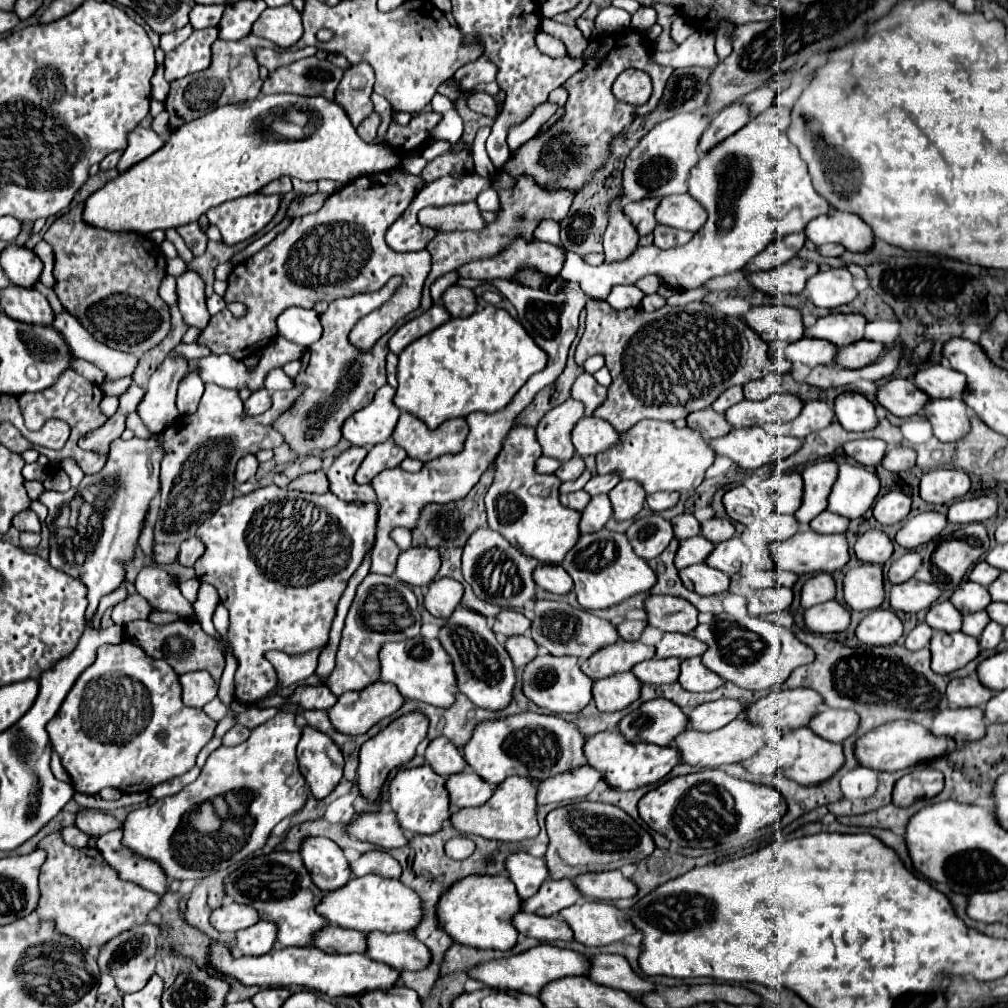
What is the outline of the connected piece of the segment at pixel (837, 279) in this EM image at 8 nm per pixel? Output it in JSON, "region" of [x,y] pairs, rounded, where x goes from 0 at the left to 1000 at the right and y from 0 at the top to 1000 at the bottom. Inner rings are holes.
{"region":[[[838,266],[814,268],[801,280],[799,288],[803,290],[803,296],[809,304],[822,306],[822,308],[842,302],[850,294],[846,276]]]}

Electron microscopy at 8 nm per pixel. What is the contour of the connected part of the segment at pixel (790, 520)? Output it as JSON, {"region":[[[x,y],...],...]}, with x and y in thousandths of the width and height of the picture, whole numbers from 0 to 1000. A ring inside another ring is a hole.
{"region":[[[771,510],[771,536],[785,534],[791,528],[793,528],[793,518],[789,516],[789,512]]]}

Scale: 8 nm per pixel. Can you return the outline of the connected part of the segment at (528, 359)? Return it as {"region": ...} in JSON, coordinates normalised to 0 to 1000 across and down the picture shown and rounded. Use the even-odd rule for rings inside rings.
{"region":[[[481,304],[479,308],[463,313],[449,315],[439,323],[432,325],[428,331],[418,333],[414,339],[408,339],[396,351],[396,383],[390,393],[390,401],[420,417],[428,427],[447,415],[465,413],[467,409],[495,409],[501,405],[513,387],[533,369],[537,369],[543,361],[543,351],[529,339],[529,335],[521,329],[521,325],[505,313],[499,306]]]}

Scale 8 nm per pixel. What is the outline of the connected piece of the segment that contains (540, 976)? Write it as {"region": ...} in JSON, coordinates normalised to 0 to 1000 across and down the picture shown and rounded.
{"region":[[[535,937],[519,946],[507,948],[507,950],[497,950],[497,952],[487,952],[487,954],[479,954],[473,960],[469,960],[465,964],[465,968],[477,972],[479,976],[487,978],[487,980],[495,980],[495,982],[511,982],[511,984],[519,984],[519,986],[537,986],[537,982],[555,970],[563,970],[563,968],[582,968],[586,960],[586,952],[570,942],[564,940],[553,940],[547,937]]]}

